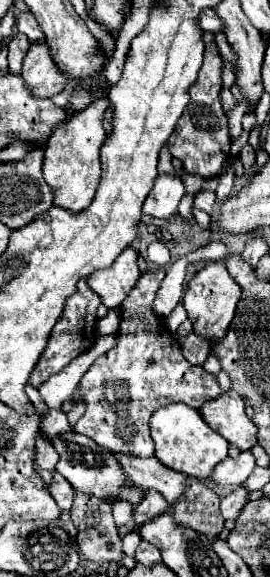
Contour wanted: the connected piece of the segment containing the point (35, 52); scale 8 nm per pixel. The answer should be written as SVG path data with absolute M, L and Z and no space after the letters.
M32 43L22 65L22 79L26 83L26 89L40 99L48 99L52 95L62 93L66 87L64 75L56 71L56 65L52 63L52 57L48 55L46 43Z

